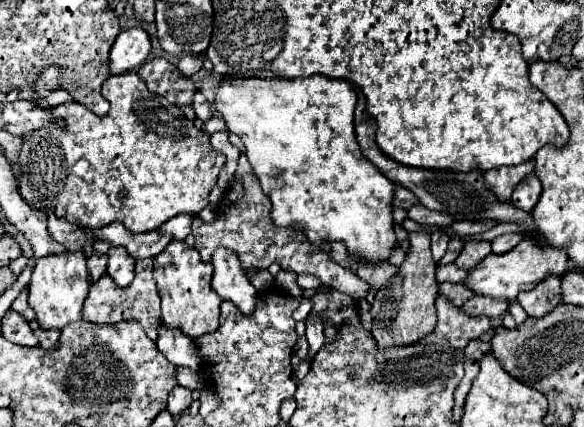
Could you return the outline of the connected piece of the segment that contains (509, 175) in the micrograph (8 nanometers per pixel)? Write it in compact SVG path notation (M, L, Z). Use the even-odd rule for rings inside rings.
M528 160L518 166L502 166L496 170L488 170L484 172L484 182L488 184L488 190L492 190L500 198L500 202L506 202L510 200L516 184L520 184L532 172L534 172L534 160Z

